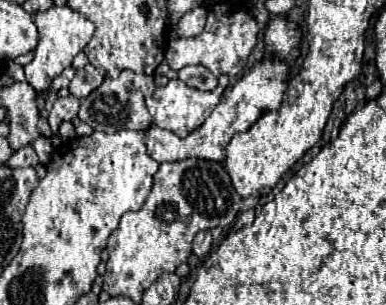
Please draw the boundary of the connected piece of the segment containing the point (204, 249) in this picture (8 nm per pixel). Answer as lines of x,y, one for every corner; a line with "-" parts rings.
199,232
193,240
193,254
200,258
206,257
211,251
212,242
211,232

